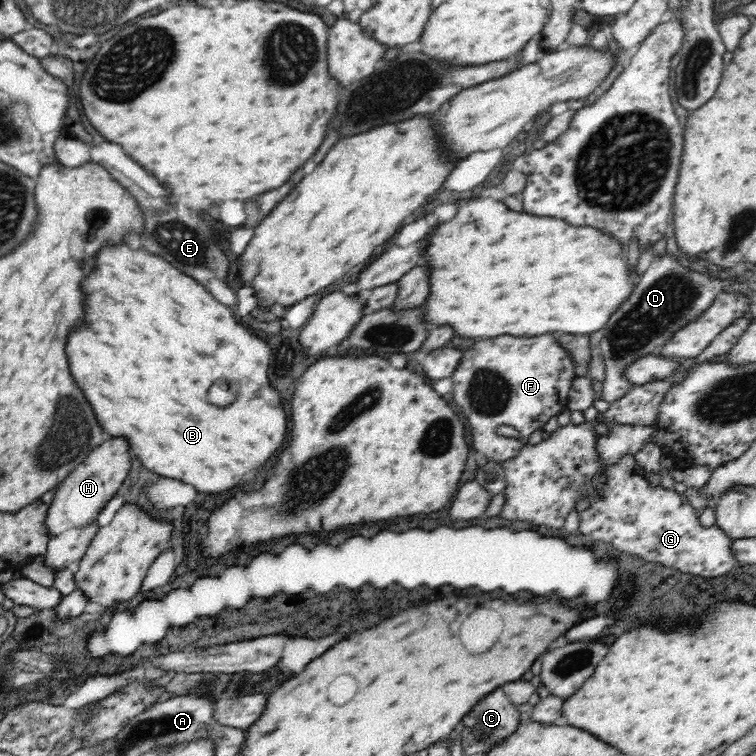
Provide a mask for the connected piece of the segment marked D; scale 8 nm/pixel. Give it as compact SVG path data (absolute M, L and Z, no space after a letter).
M667 255L662 259L654 259L648 270L640 276L634 292L630 292L626 302L622 302L618 310L610 314L610 320L606 320L602 328L599 346L605 364L605 377L599 399L608 403L618 400L634 385L623 377L623 368L636 358L654 354L675 330L682 328L710 306L714 297L720 293L718 290L728 283L719 278L708 279L696 274Z

